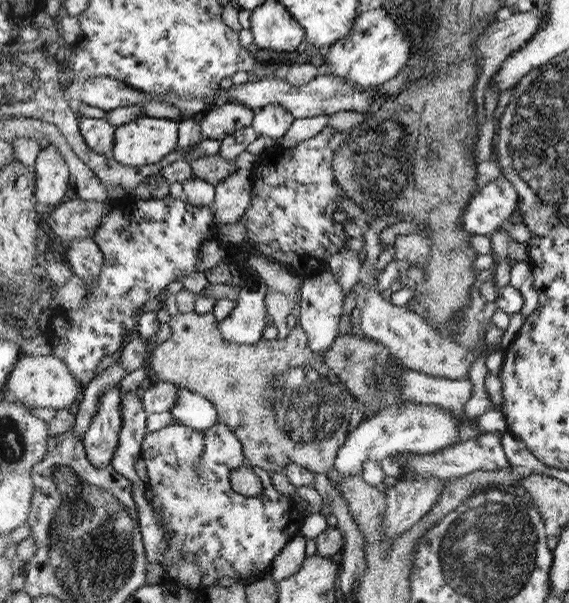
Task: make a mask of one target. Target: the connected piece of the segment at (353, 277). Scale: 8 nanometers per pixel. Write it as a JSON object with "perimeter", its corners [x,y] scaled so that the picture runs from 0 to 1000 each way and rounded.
{"perimeter":[[[608,411],[585,420],[566,444],[583,451],[583,458],[601,474],[601,484],[608,489],[619,481],[619,474],[626,473],[634,454],[634,438],[627,418]]]}

